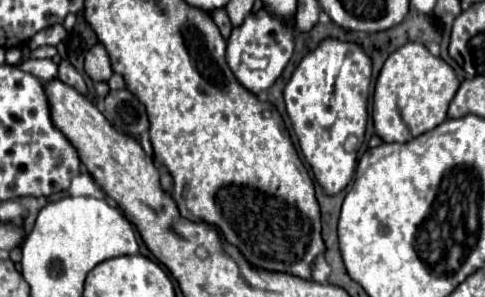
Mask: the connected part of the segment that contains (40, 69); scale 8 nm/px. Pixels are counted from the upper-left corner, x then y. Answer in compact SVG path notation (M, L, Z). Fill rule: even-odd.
M27 59L23 63L19 63L17 67L21 67L23 71L29 71L33 75L37 75L41 81L55 81L57 79L57 65L51 59Z

